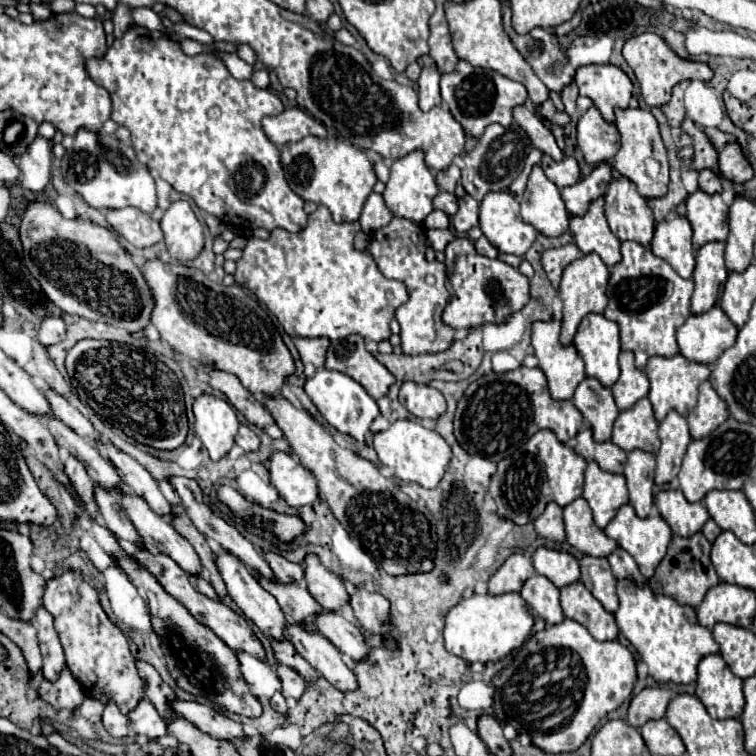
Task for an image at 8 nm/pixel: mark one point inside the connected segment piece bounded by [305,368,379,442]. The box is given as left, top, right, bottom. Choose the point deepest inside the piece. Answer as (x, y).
(343, 402)

